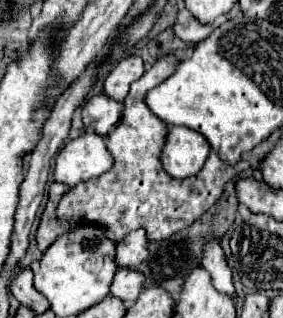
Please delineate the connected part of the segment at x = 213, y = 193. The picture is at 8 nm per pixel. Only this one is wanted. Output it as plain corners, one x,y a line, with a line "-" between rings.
166,54
150,66
142,78
132,82
130,92
124,100
124,114
120,124
108,134
108,150
114,156
114,166
80,186
74,186
58,204
58,216
72,220
72,230
80,222
94,222
106,228
108,238
120,242
128,232
144,228
150,242
170,238
172,234
188,228
196,218
208,212
216,200
222,196
228,180
238,178
242,172
242,164
228,166
218,158
218,154
210,152
202,170
196,175
183,180
170,178
160,162
160,152
166,142
168,126
156,118
146,106
144,98
148,90
164,82
178,68
178,58

